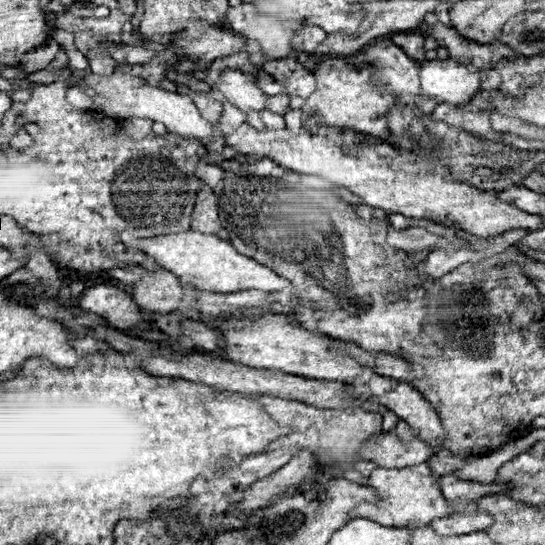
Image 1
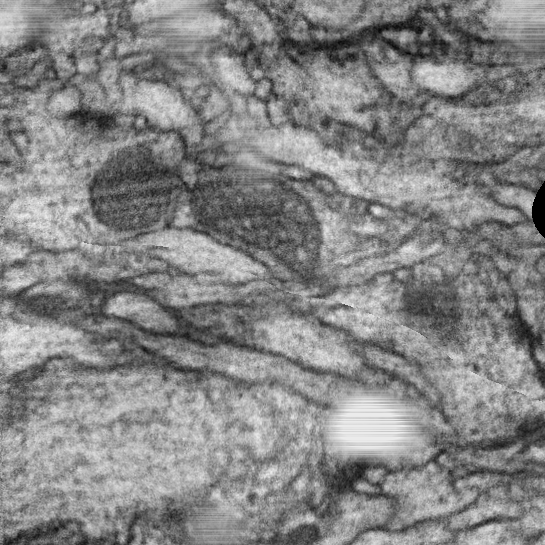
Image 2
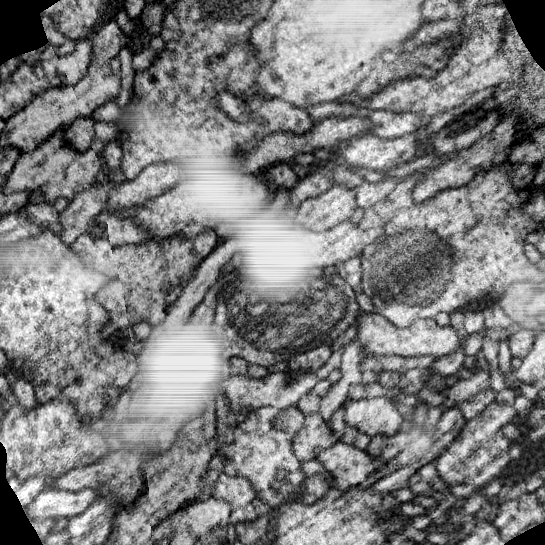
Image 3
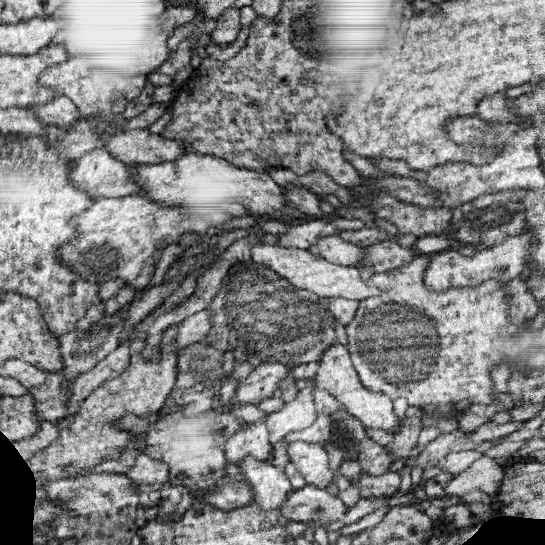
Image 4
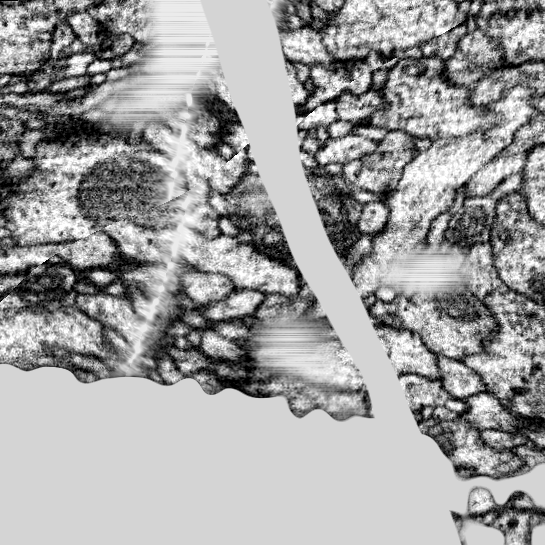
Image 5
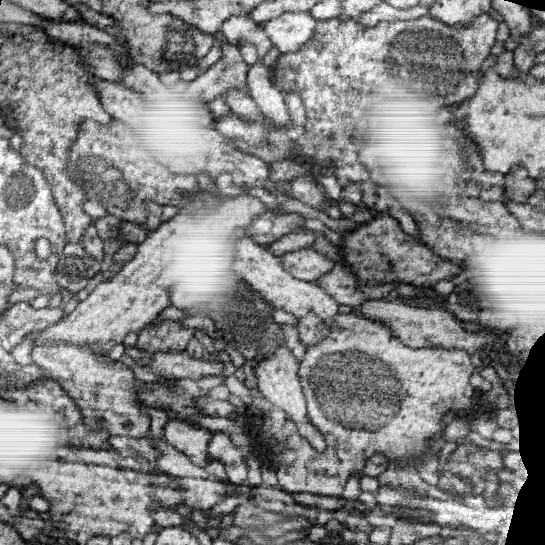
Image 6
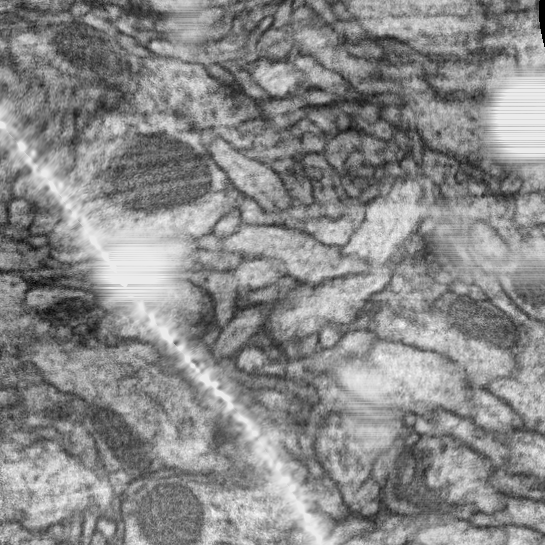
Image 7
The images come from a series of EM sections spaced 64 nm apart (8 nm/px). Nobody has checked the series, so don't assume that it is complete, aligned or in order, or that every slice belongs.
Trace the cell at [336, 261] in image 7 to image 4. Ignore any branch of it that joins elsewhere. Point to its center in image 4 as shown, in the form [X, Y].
[303, 269]

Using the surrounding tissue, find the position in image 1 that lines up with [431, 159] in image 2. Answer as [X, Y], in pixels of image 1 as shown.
[446, 165]

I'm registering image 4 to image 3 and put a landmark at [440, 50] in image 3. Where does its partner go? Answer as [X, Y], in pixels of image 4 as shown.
[493, 144]

